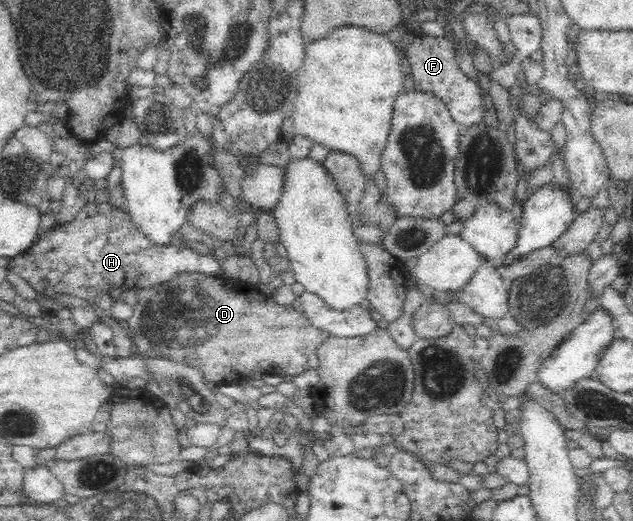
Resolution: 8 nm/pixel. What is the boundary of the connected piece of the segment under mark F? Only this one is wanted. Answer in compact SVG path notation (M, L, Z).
M418 31L407 48L407 59L411 66L411 79L418 90L431 92L446 103L452 118L460 128L479 122L484 118L482 89L474 78L468 77L460 69L453 53L454 40L450 36L432 36Z

